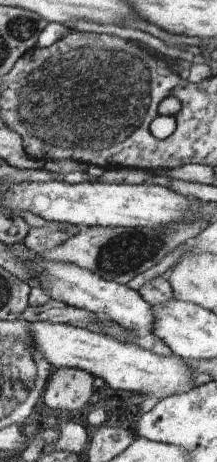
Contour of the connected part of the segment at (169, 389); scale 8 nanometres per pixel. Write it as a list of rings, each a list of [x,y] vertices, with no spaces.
[[[37,321],[31,323],[31,331],[37,350],[45,355],[55,369],[62,367],[83,369],[95,377],[103,378],[115,390],[133,391],[161,400],[187,393],[193,388],[196,374],[187,369],[187,363],[180,357],[161,357],[135,344],[121,343],[112,336],[101,335],[73,324]]]

